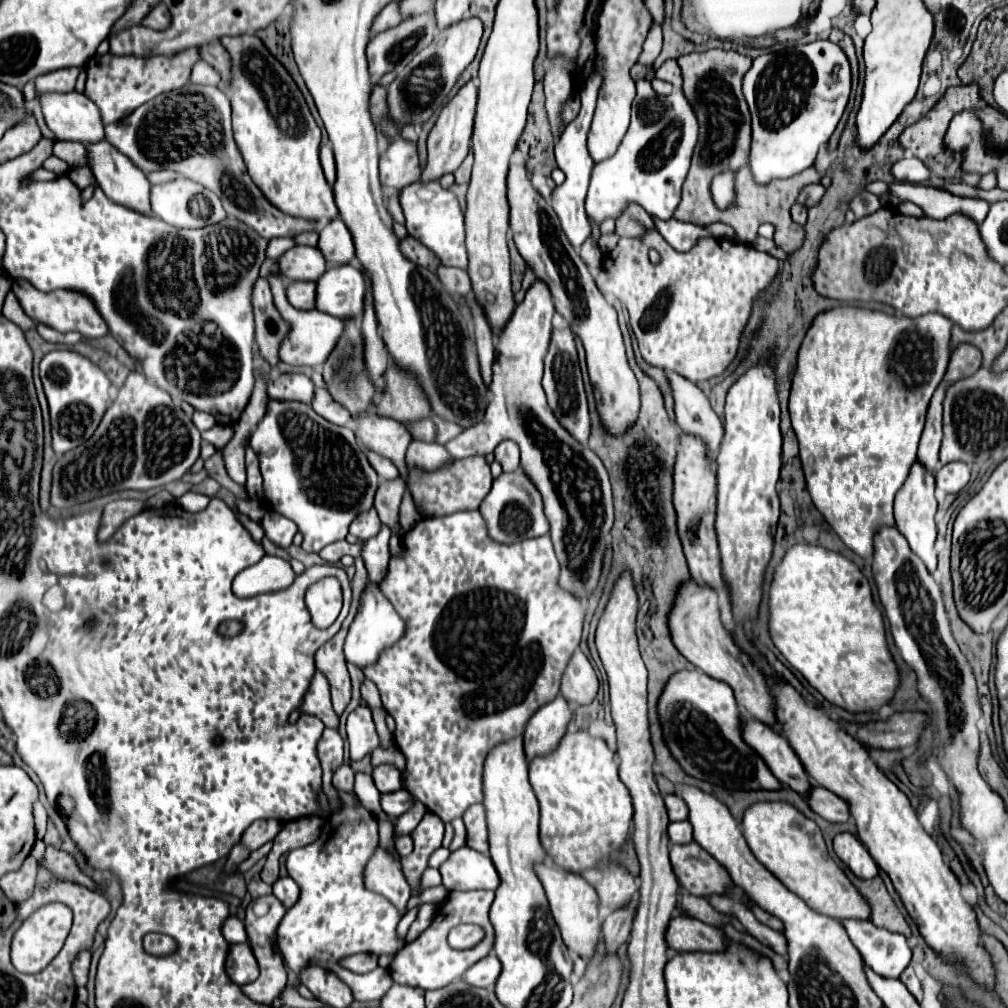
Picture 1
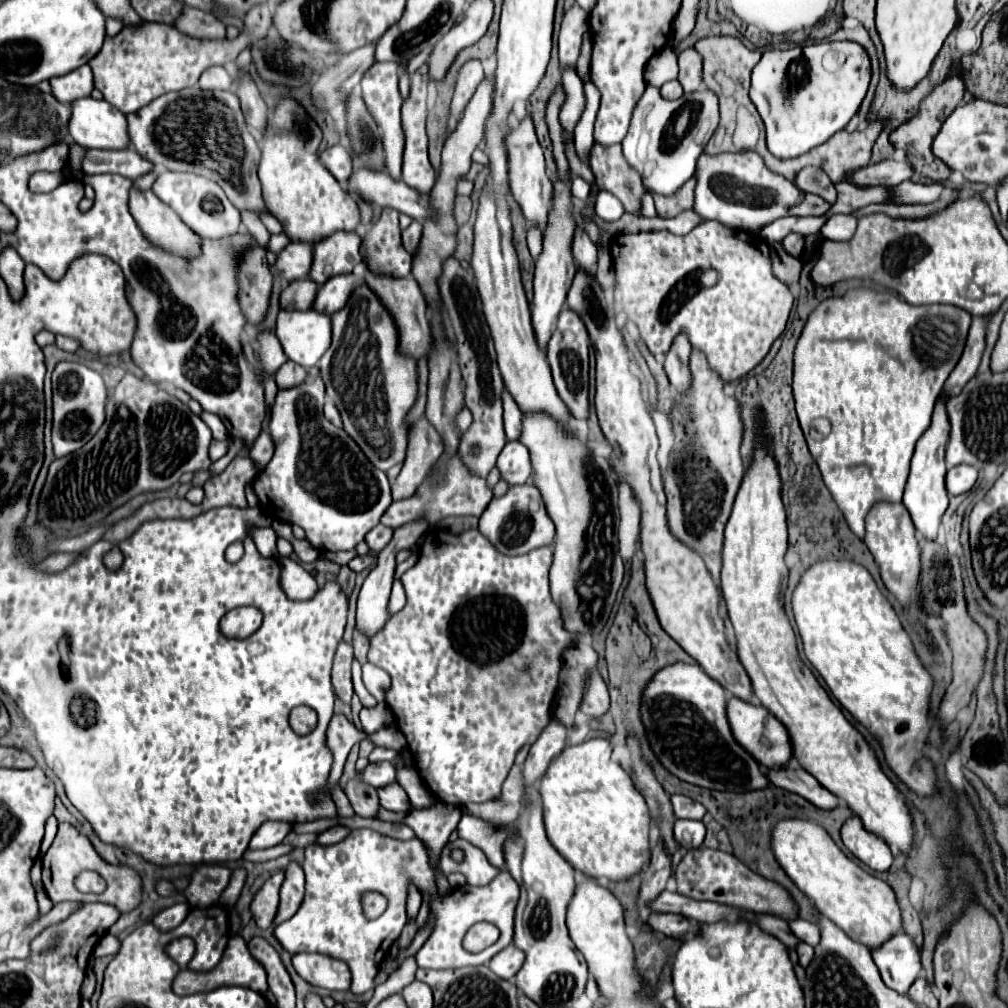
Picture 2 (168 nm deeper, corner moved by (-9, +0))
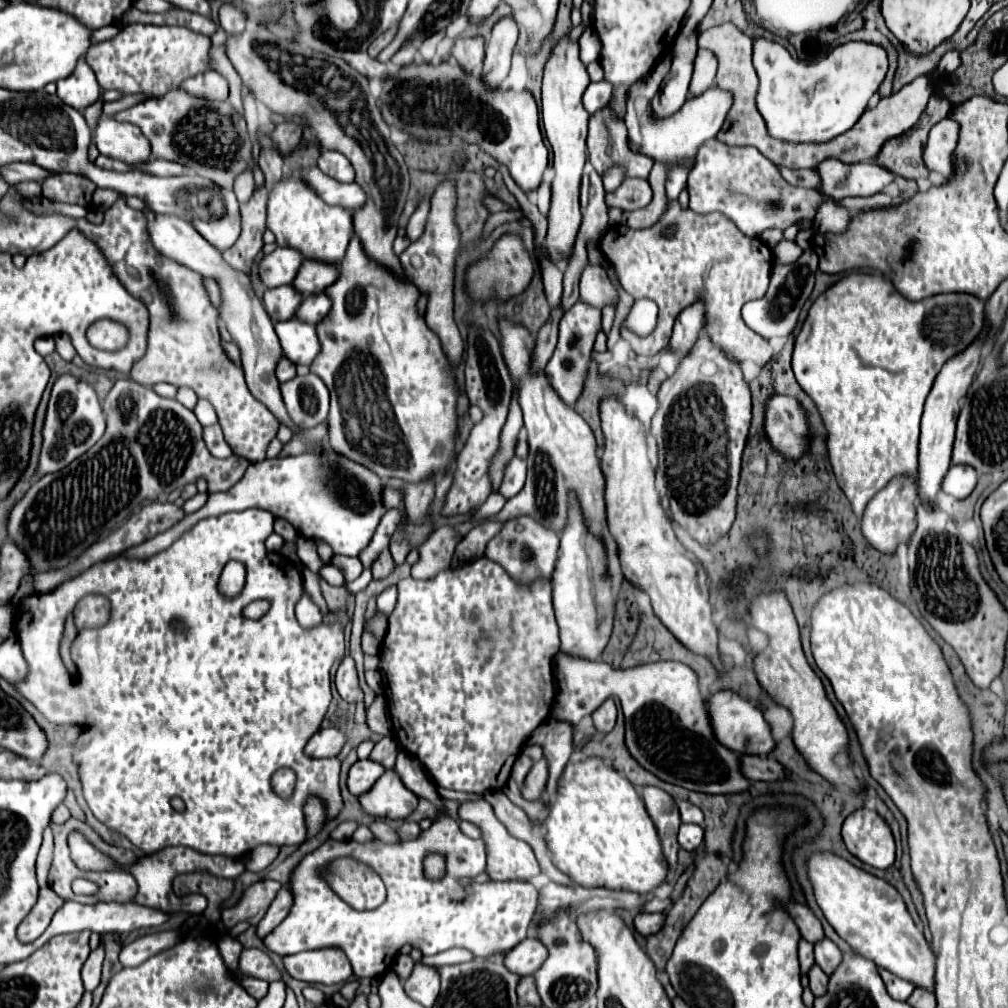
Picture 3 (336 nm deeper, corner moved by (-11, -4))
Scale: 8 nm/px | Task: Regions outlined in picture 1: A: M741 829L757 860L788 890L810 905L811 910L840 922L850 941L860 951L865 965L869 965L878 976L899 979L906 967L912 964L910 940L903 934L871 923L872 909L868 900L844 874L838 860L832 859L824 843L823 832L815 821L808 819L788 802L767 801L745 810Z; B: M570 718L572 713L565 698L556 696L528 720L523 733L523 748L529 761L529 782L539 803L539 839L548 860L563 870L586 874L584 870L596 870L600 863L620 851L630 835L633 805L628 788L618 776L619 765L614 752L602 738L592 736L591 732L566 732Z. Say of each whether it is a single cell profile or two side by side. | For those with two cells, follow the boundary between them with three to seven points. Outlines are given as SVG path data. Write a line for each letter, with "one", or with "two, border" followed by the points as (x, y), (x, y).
A: two, border (869, 921), (849, 918), (841, 923)
B: two, border (566, 732), (549, 753), (534, 757), (529, 761)

